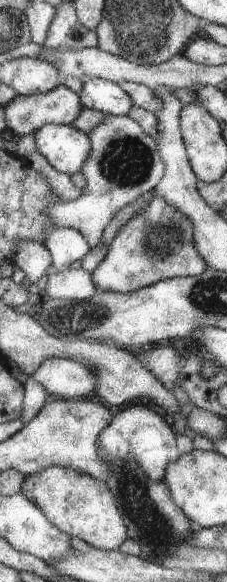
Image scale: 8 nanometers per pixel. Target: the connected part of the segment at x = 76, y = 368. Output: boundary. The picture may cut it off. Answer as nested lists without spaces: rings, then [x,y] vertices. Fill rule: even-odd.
[[[62,357],[41,360],[31,376],[46,393],[60,399],[80,399],[97,385],[93,373],[85,365]]]

